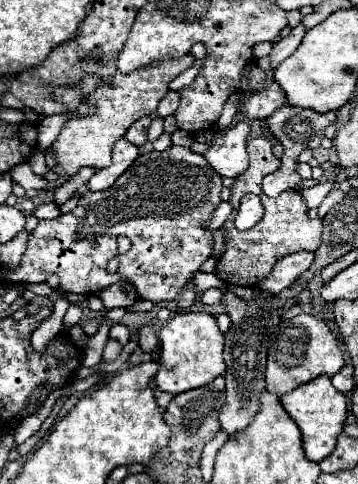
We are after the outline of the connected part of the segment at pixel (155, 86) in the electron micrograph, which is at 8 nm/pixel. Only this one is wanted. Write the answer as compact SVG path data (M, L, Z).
M186 54L180 60L164 60L160 64L154 64L154 66L130 72L130 74L118 72L114 76L114 82L110 86L98 84L98 88L86 96L88 102L92 102L92 104L98 106L96 112L92 116L88 116L88 118L68 120L64 124L60 136L56 138L56 142L50 146L56 152L56 156L58 156L58 164L70 176L76 174L84 166L106 168L110 164L112 144L116 140L120 140L136 120L140 120L142 116L148 116L152 112L156 112L158 102L168 92L168 84L178 74L182 74L188 68L192 68L194 64L196 64L196 58L192 54Z

